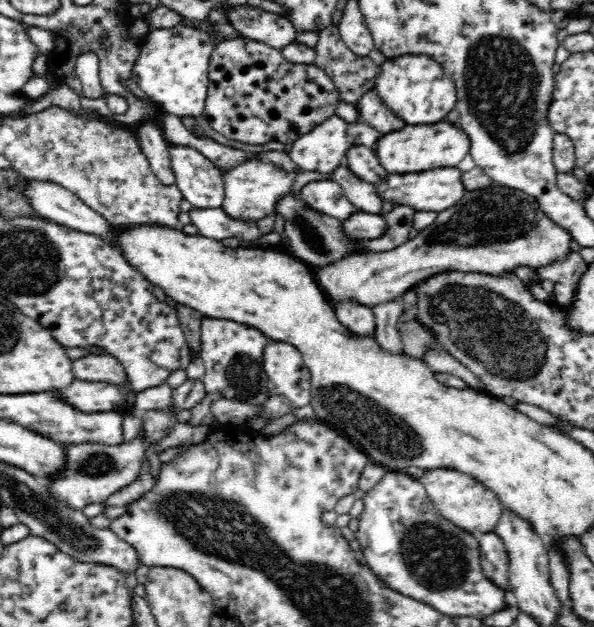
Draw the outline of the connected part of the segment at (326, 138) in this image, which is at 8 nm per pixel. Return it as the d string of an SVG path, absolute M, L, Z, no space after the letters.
M336 114L314 128L311 133L303 134L293 142L287 154L303 171L330 174L346 158L351 146L347 139L348 124Z

